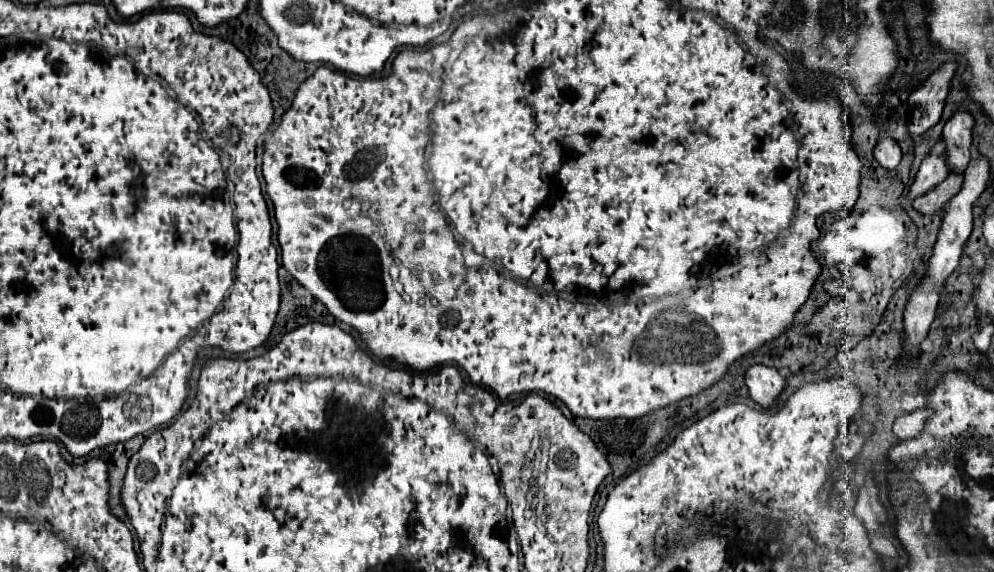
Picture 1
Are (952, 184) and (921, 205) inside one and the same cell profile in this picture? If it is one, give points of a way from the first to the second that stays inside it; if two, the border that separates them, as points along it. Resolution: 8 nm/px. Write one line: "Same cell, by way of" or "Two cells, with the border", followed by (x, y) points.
Same cell, by way of (938, 202)

